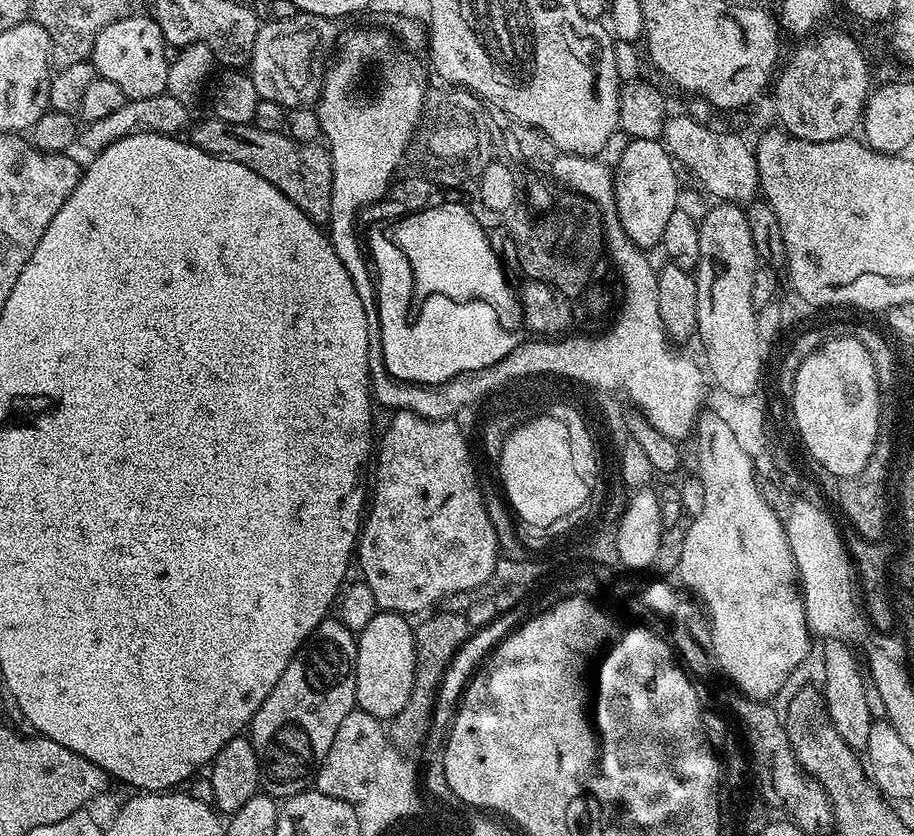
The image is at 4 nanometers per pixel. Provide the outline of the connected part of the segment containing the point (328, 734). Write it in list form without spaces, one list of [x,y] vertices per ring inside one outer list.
[[[325,618],[293,654],[282,678],[252,716],[250,739],[260,763],[260,783],[273,798],[287,798],[305,791],[342,718],[356,708],[357,637],[335,618]]]

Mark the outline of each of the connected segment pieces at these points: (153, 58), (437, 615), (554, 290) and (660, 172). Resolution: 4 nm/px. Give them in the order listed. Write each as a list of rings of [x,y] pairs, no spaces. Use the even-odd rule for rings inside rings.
[[[147,14],[127,16],[118,22],[110,22],[98,34],[92,47],[90,63],[97,76],[110,78],[117,84],[124,97],[130,100],[154,98],[165,95],[170,52],[158,22]]]
[[[436,610],[419,625],[415,625],[416,665],[414,666],[414,686],[410,690],[412,701],[406,700],[406,706],[398,710],[399,720],[393,728],[398,742],[423,743],[426,732],[432,728],[432,715],[436,712],[436,699],[440,696],[440,687],[444,684],[444,675],[456,656],[456,651],[468,640],[470,629],[465,614],[454,614]],[[433,615],[433,616],[432,616]],[[432,616],[432,617],[431,617]]]
[[[500,140],[498,160],[504,164],[504,172],[508,172],[508,176],[510,176],[508,178],[508,184],[510,184],[508,194],[502,200],[508,206],[505,208],[494,206],[492,213],[483,210],[477,211],[476,220],[488,230],[491,229],[494,216],[503,218],[502,226],[506,229],[506,245],[503,248],[501,246],[498,255],[504,263],[504,286],[508,288],[508,292],[512,293],[512,299],[516,301],[520,319],[515,332],[515,343],[508,348],[507,352],[504,352],[504,355],[496,357],[496,360],[487,364],[484,367],[485,370],[494,370],[496,366],[502,366],[502,362],[506,362],[508,358],[517,357],[519,351],[526,350],[527,347],[551,348],[556,344],[575,343],[575,340],[607,339],[609,334],[616,332],[620,320],[623,320],[624,308],[628,303],[628,299],[626,299],[628,283],[624,280],[624,268],[620,268],[620,260],[616,260],[616,256],[612,256],[612,243],[609,243],[609,228],[605,221],[604,206],[600,200],[593,199],[588,192],[572,187],[572,184],[565,183],[560,179],[560,176],[556,175],[556,163],[566,157],[568,157],[567,152],[556,150],[552,154],[552,160],[548,160],[548,164],[528,164],[528,160],[520,160],[520,156],[512,156],[512,148],[504,148],[504,140]],[[564,196],[576,196],[576,200],[584,200],[584,204],[588,204],[588,212],[596,212],[596,220],[600,220],[600,248],[596,248],[596,260],[592,260],[592,268],[588,268],[588,276],[584,276],[584,284],[575,293],[564,292],[560,288],[560,284],[552,284],[552,280],[544,280],[544,276],[532,276],[532,272],[528,272],[528,268],[524,268],[524,262],[520,260],[520,248],[526,246],[525,240],[536,236],[536,224],[544,224],[544,220],[548,220],[548,216],[552,216],[552,212],[556,212],[556,204],[560,204],[560,200],[564,200]],[[530,284],[540,284],[552,294],[556,308],[562,308],[562,312],[566,316],[564,328],[548,332],[548,330],[532,328],[528,324],[524,290]]]
[[[629,139],[627,143],[628,145],[620,152],[620,161],[614,164],[614,190],[618,218],[622,222],[622,230],[626,230],[628,237],[641,249],[650,250],[661,243],[666,222],[669,221],[670,214],[678,208],[676,202],[680,196],[680,180],[676,177],[678,164],[660,140]]]

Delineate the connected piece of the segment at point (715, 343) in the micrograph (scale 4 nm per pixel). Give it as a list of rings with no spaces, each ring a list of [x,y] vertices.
[[[716,202],[699,221],[700,260],[694,269],[696,285],[698,286],[698,322],[696,336],[704,347],[704,360],[707,375],[716,382],[728,396],[748,396],[760,384],[760,367],[762,361],[758,356],[758,327],[752,328],[752,303],[750,294],[754,290],[754,274],[758,267],[758,255],[754,241],[747,226],[745,209],[736,202]]]

